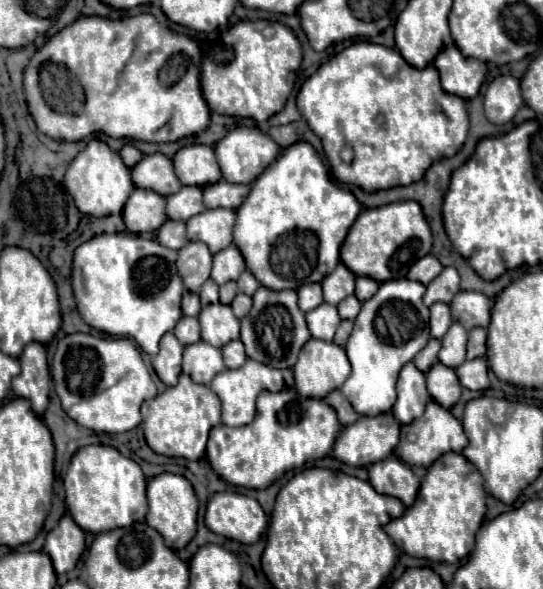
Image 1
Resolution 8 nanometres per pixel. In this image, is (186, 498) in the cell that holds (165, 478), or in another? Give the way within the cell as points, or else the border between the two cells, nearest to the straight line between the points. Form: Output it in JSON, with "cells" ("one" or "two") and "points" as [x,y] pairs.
{"cells":"one","points":[[176,488]]}

